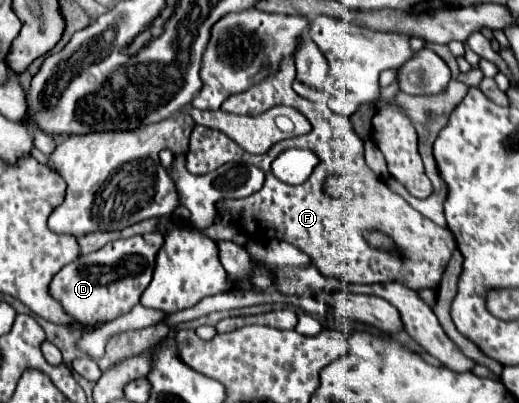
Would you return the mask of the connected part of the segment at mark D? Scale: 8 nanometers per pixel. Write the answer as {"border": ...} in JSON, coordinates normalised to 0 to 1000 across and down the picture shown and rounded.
{"border":[[[308,573],[204,603],[197,618],[154,633],[139,653],[123,658],[100,687],[92,727],[123,762],[135,787],[154,801],[204,801],[231,782],[243,782],[258,757],[266,757],[270,732],[285,712],[301,653],[301,628],[308,623],[312,603],[316,578]]]}

